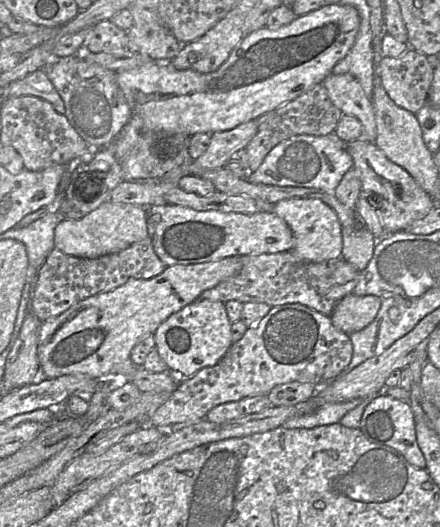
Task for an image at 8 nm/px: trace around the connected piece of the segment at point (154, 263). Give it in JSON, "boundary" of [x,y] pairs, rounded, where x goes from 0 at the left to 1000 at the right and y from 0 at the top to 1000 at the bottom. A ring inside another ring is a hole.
{"boundary":[[[341,448],[282,474],[220,490],[164,486],[123,469],[89,510],[70,562],[70,588],[100,609],[136,598],[184,569],[268,546],[293,529],[348,528],[366,520],[377,507],[355,482]]]}

